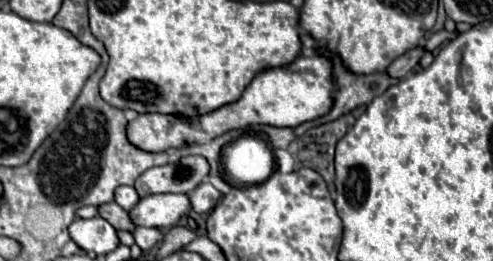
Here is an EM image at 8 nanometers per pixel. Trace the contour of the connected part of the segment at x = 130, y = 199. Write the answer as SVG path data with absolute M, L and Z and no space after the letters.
M118 186L114 192L114 202L118 202L124 210L130 210L138 200L140 200L140 196L136 194L136 190L132 186Z

